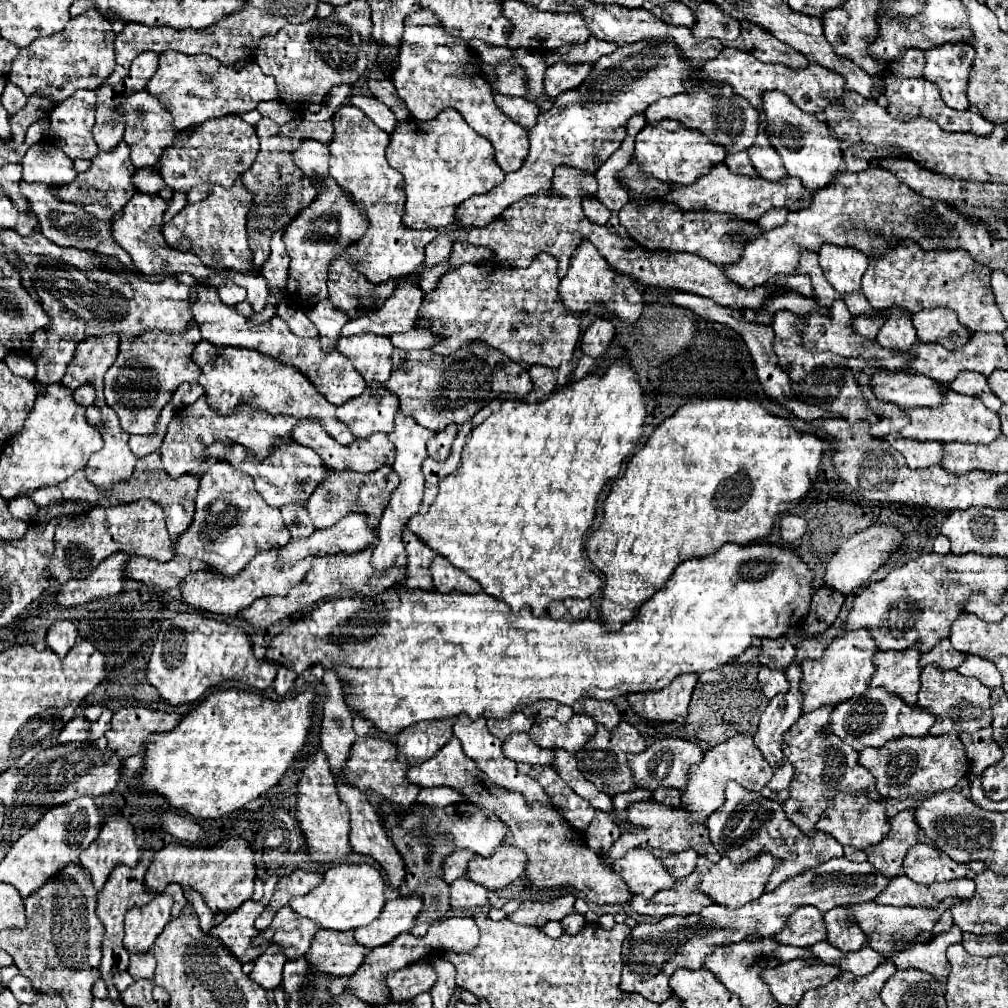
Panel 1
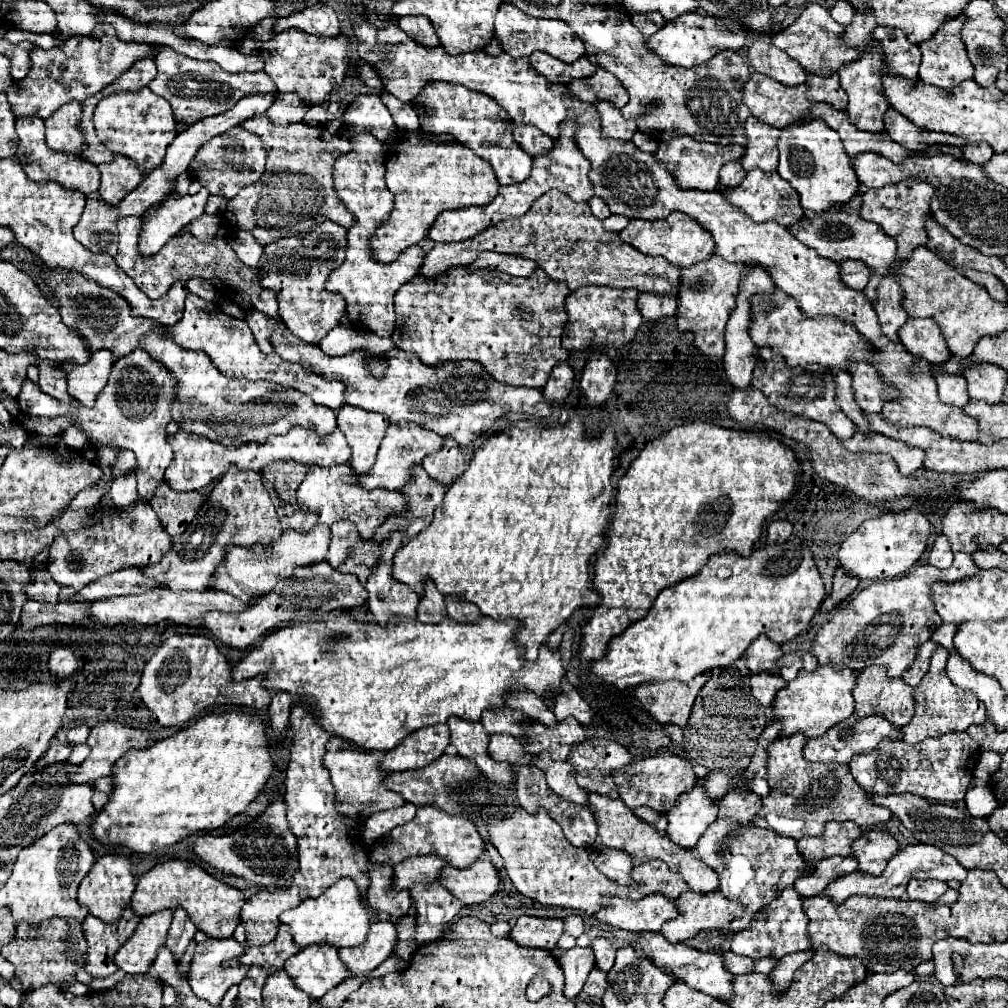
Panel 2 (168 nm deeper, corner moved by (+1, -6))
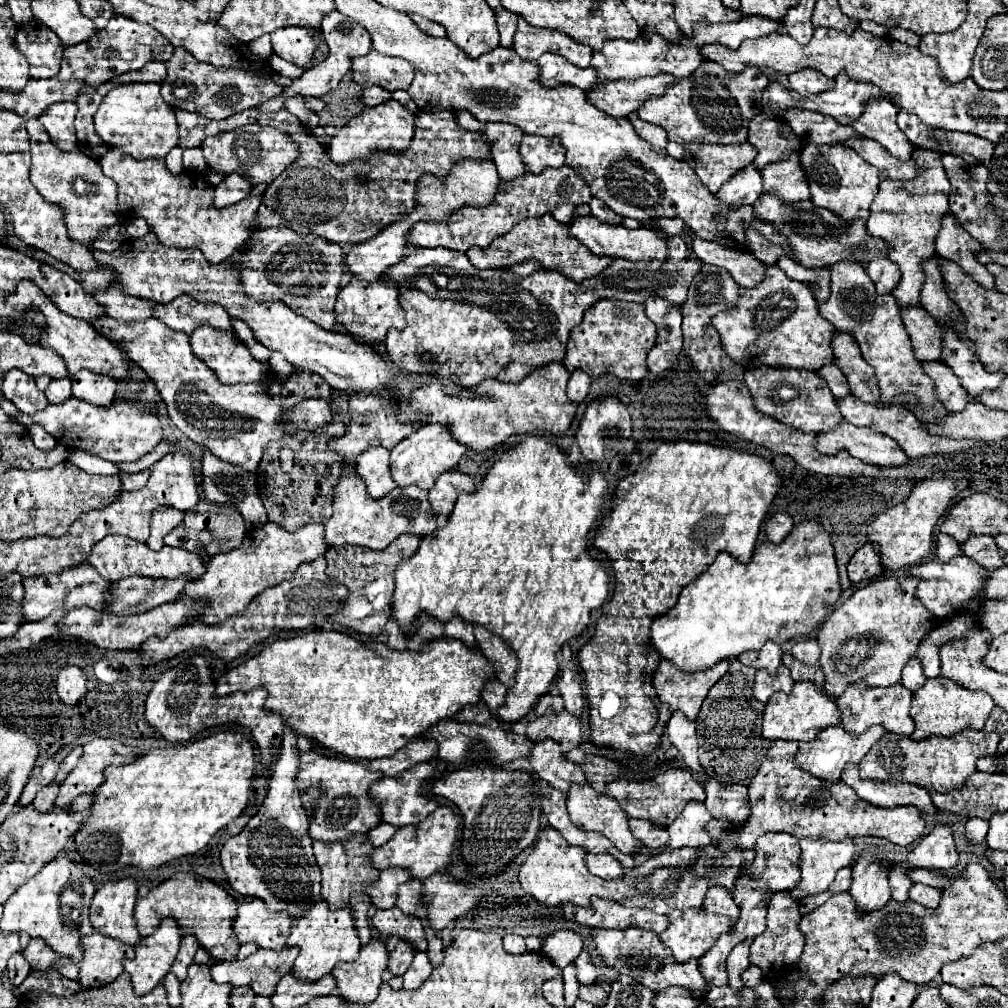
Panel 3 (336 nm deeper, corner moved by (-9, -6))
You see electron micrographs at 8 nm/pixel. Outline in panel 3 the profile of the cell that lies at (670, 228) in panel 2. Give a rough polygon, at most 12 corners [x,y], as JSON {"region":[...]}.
{"region":[[592,215],[568,235],[594,255],[652,261],[666,257],[668,235],[626,229]]}

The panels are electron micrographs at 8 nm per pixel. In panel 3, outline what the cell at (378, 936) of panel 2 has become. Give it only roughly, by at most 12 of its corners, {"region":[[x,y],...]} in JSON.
{"region":[[382,939],[352,963],[332,969],[334,995],[346,1003],[376,999],[388,963]]}

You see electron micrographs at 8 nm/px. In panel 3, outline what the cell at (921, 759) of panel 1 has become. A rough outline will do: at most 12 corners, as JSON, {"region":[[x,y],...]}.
{"region":[[970,727],[922,741],[884,733],[860,777],[946,793],[994,755]]}

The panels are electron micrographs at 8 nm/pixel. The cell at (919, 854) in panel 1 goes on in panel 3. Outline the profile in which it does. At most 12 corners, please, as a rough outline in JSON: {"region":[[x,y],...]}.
{"region":[[914,883],[908,899],[934,909],[940,903],[940,893],[934,887]]}

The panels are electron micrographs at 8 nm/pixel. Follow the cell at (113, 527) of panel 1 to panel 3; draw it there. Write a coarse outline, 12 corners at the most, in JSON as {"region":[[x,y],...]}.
{"region":[[108,535],[88,563],[106,579],[200,579],[190,551]]}

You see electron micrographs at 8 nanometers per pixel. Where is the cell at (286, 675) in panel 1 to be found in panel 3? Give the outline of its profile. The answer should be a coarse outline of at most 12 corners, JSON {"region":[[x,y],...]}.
{"region":[[286,727],[262,807],[220,853],[240,895],[294,919],[320,869]]}

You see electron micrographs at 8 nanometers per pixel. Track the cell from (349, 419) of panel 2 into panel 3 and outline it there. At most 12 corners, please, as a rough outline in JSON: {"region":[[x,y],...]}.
{"region":[[370,447],[356,457],[356,475],[372,499],[398,485],[390,475],[390,451]]}

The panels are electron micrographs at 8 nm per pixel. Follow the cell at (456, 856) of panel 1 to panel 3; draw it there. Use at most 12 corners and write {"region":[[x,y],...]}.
{"region":[[398,867],[380,871],[372,885],[364,887],[376,909],[390,909],[396,887],[410,879]]}

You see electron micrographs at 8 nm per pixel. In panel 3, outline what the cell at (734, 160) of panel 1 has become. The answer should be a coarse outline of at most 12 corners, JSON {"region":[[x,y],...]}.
{"region":[[752,165],[724,183],[716,199],[728,207],[754,205],[762,195]]}

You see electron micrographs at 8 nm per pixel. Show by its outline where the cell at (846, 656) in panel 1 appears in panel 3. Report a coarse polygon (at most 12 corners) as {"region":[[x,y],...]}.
{"region":[[794,683],[764,707],[762,737],[812,741],[840,723],[836,699]]}

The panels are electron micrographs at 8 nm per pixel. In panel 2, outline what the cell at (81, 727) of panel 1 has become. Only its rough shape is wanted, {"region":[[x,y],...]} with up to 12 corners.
{"region":[[54,741],[50,751],[38,761],[38,767],[54,761],[66,761],[72,745],[66,741]]}

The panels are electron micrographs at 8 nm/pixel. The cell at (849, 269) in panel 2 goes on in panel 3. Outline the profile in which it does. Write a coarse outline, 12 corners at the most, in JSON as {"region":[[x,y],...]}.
{"region":[[890,259],[866,263],[866,273],[880,295],[900,281],[900,269]]}

